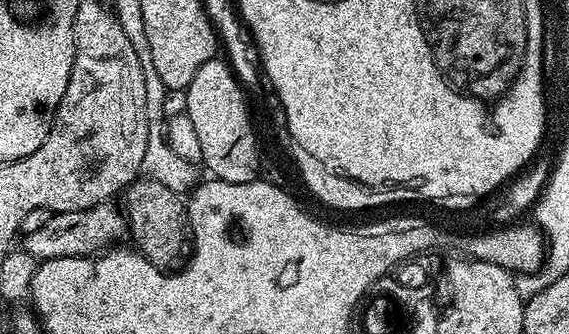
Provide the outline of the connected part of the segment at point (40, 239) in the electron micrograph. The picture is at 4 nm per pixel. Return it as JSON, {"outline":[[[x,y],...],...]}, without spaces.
{"outline":[[[103,202],[81,211],[52,214],[49,222],[40,230],[28,233],[22,238],[26,253],[34,260],[49,258],[87,257],[98,254],[106,247],[116,244],[126,234],[126,216],[124,212],[110,202]]]}

